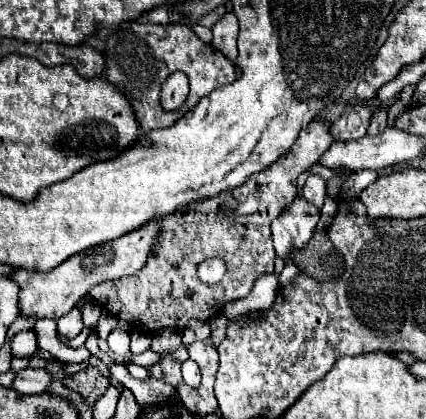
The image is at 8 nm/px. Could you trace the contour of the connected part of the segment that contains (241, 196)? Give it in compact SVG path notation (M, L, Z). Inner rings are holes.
M309 122L309 126L297 136L297 142L277 162L273 162L269 170L253 174L245 186L237 186L237 190L219 194L217 198L205 198L205 202L197 202L197 206L189 206L189 210L177 210L177 214L163 218L161 238L147 264L133 276L93 286L89 296L113 316L147 332L183 328L191 318L203 322L211 320L219 314L225 302L247 296L261 274L273 272L275 250L269 226L273 218L293 202L297 194L297 188L293 186L297 176L317 164L321 154L325 154L333 142L331 122ZM213 256L227 264L227 272L217 286L209 288L197 278L197 266Z

